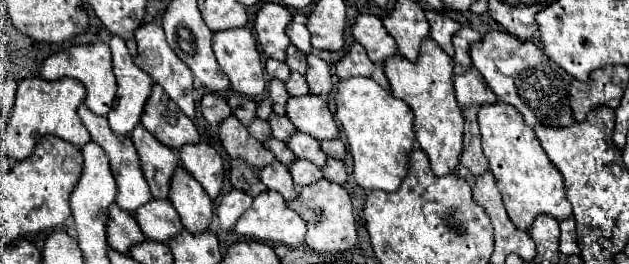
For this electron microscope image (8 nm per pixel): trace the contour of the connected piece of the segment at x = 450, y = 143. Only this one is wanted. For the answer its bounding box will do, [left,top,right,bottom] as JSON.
[384,36,464,176]

